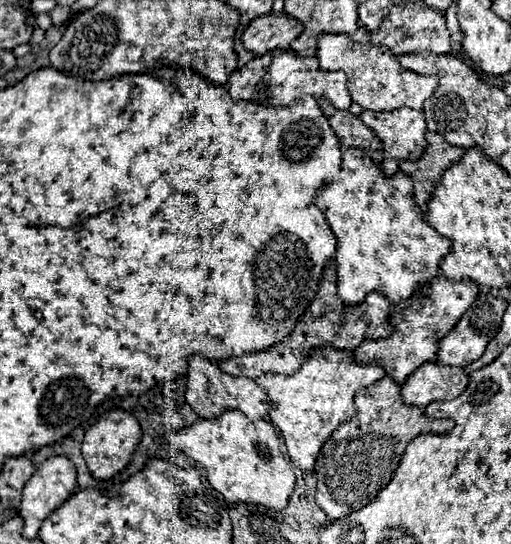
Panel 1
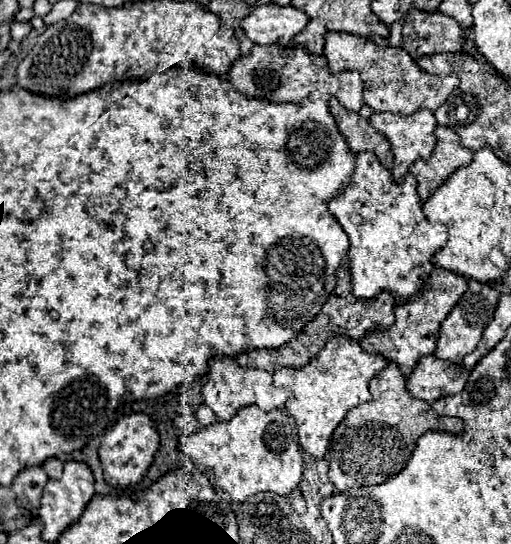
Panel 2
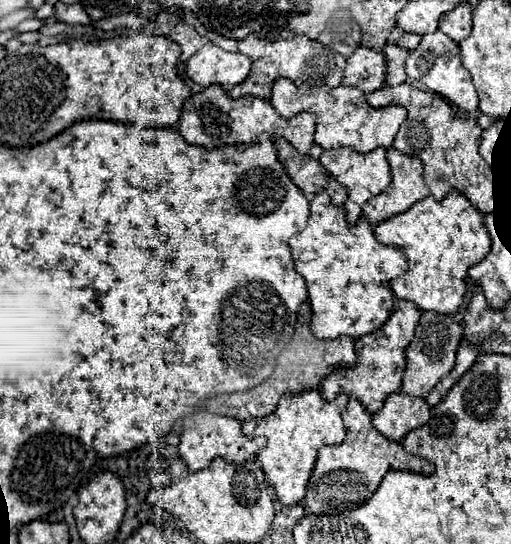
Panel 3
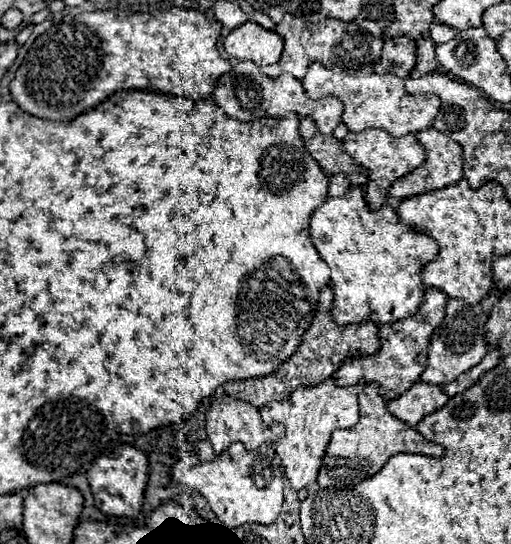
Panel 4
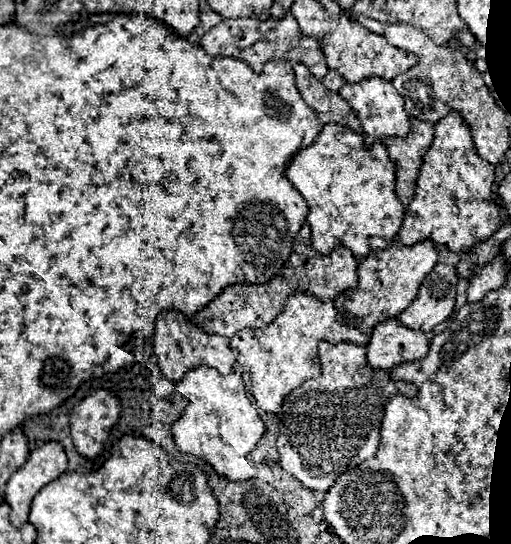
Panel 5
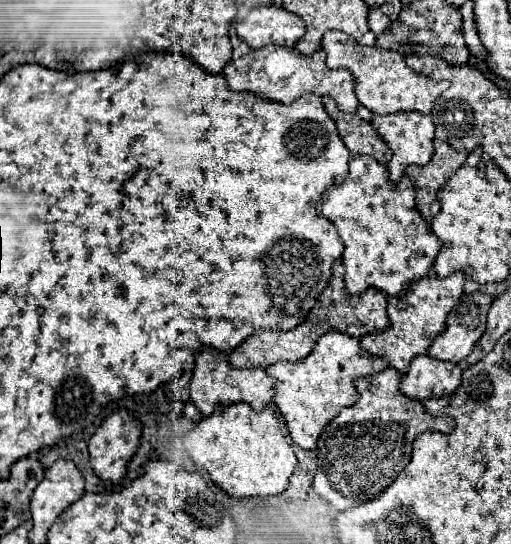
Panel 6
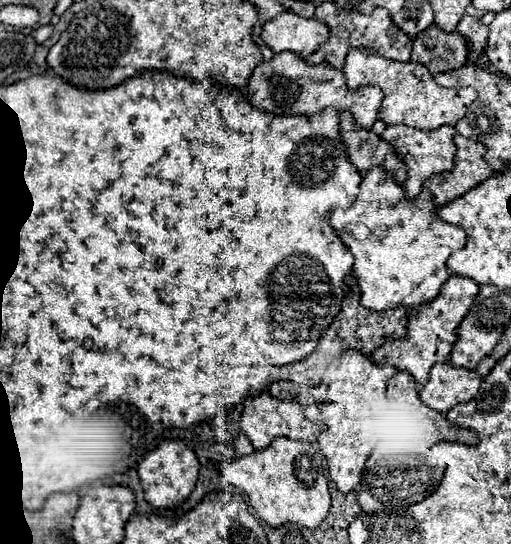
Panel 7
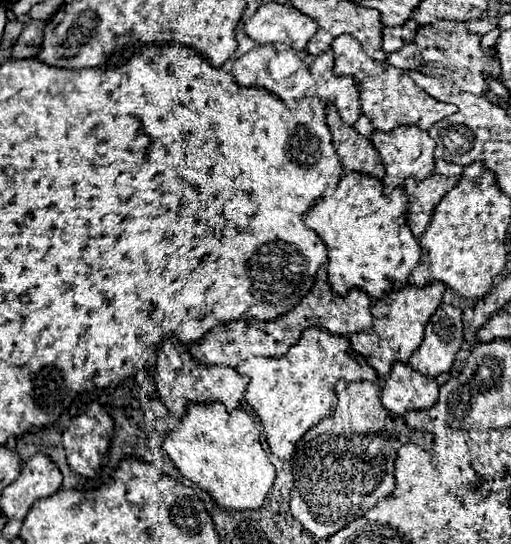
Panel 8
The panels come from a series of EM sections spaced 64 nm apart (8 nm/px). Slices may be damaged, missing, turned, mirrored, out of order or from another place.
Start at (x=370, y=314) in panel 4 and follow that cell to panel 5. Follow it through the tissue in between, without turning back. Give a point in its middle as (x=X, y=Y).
(x=350, y=189)

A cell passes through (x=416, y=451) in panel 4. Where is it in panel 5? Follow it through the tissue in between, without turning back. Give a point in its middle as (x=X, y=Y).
(x=329, y=424)

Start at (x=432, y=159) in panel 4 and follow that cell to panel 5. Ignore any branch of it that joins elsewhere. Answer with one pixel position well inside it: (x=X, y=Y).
(x=406, y=153)

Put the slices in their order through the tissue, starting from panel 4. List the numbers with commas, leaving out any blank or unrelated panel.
4, 3, 7, 2, 1, 6, 8, 5

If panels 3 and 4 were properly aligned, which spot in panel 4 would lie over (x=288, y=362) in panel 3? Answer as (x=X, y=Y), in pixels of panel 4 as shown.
(x=310, y=342)

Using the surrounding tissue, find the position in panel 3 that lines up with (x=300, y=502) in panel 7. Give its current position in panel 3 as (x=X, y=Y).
(x=242, y=512)

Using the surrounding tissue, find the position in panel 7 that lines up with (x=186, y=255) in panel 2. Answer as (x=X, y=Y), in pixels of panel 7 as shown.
(x=197, y=272)

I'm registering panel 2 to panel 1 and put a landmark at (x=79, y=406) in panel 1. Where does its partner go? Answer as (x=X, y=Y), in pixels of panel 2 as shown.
(x=96, y=404)

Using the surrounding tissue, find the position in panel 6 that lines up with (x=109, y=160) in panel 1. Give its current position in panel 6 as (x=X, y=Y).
(x=102, y=155)

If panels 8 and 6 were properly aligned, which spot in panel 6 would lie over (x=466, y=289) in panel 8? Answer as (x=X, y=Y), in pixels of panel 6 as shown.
(x=492, y=275)

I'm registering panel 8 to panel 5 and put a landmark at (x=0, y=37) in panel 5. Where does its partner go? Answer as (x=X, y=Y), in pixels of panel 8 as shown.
(x=29, y=64)

